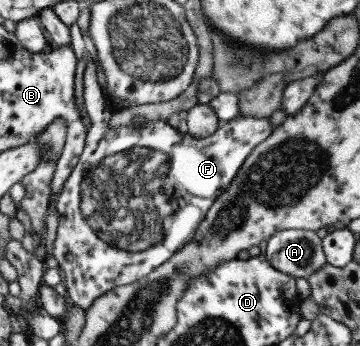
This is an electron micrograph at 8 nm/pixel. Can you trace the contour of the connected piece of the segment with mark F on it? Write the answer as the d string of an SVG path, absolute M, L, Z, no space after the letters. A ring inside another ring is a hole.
M93 111L93 120L91 120L91 127L87 131L83 153L57 199L56 208L57 213L59 213L59 222L53 256L49 259L49 262L56 264L65 274L66 293L69 294L68 299L70 303L77 304L85 311L91 307L91 304L100 295L111 291L114 287L133 283L149 275L149 272L165 263L177 250L180 250L186 243L189 243L193 239L195 230L197 230L199 224L203 221L208 209L219 198L221 192L231 186L233 179L241 170L241 165L251 155L252 149L257 147L257 144L261 143L261 141L265 141L273 133L273 129L276 129L271 124L269 118L256 119L252 116L239 116L232 121L222 123L211 135L204 138L196 138L187 132L185 134L180 133L168 121L163 121L163 119L161 121L147 120L143 124L139 124L139 126L137 124L119 127L107 126L106 129L105 121L105 115L102 115L99 111Z

